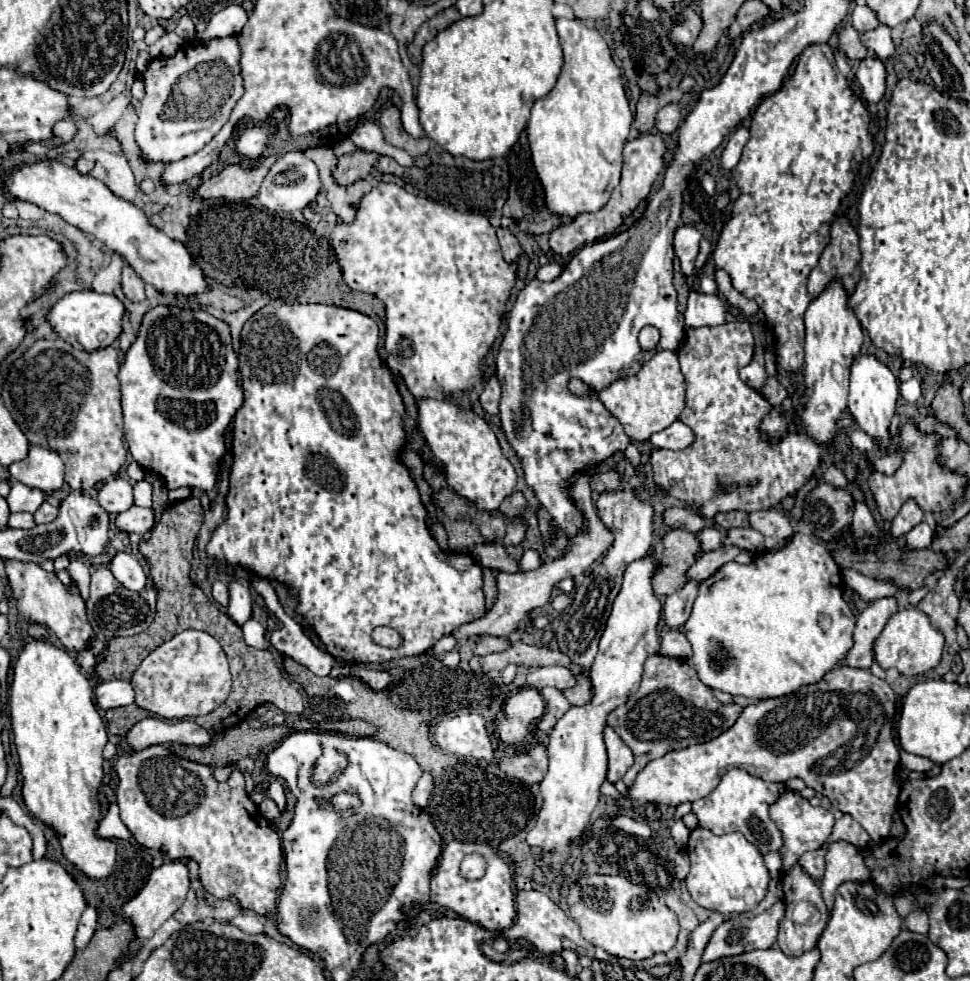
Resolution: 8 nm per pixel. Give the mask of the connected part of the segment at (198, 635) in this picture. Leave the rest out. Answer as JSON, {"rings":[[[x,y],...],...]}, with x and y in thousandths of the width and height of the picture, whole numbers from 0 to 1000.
{"rings":[[[190,642],[163,659],[146,679],[142,679],[136,691],[140,718],[171,734],[216,728],[233,714],[237,697],[239,691],[229,659],[216,646],[206,642]]]}

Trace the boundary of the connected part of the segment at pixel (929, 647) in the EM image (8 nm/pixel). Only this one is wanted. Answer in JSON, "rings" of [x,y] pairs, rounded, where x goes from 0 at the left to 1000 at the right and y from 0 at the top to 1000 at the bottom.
{"rings":[[[934,620],[918,628],[915,636],[901,652],[899,667],[909,681],[924,681],[928,687],[946,689],[957,685],[969,675],[971,661],[973,661],[973,648],[957,634],[957,628],[944,620]]]}

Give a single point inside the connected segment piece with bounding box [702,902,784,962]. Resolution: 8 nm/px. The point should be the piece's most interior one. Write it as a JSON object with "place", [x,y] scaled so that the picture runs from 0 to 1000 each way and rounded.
{"place":[756,955]}

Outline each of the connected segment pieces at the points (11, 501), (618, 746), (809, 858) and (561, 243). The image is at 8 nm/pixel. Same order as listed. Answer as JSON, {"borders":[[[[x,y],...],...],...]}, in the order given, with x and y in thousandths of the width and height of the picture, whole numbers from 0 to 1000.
{"borders":[[[[12,491],[10,504],[8,504],[8,516],[10,522],[37,522],[41,514],[45,512],[47,504],[37,497],[29,497],[23,491]]],[[[629,740],[623,744],[623,756],[627,762],[627,795],[635,797],[645,789],[647,781],[652,781],[654,771],[652,765],[641,756],[641,752]]],[[[849,864],[845,866],[839,866],[839,869],[833,869],[833,871],[827,871],[825,873],[825,881],[829,883],[829,887],[833,891],[837,891],[837,895],[847,895],[849,893]]],[[[668,135],[668,137],[660,137],[658,141],[645,145],[641,181],[639,181],[639,188],[633,192],[629,206],[614,218],[598,218],[588,228],[581,228],[581,230],[575,230],[573,234],[569,234],[567,245],[565,245],[569,255],[584,261],[604,249],[619,245],[621,241],[629,241],[643,226],[643,222],[649,220],[652,214],[670,198],[674,186],[678,183],[680,175],[685,173],[685,155],[687,155],[687,149],[685,149],[685,143],[680,141],[680,137]]]]}

